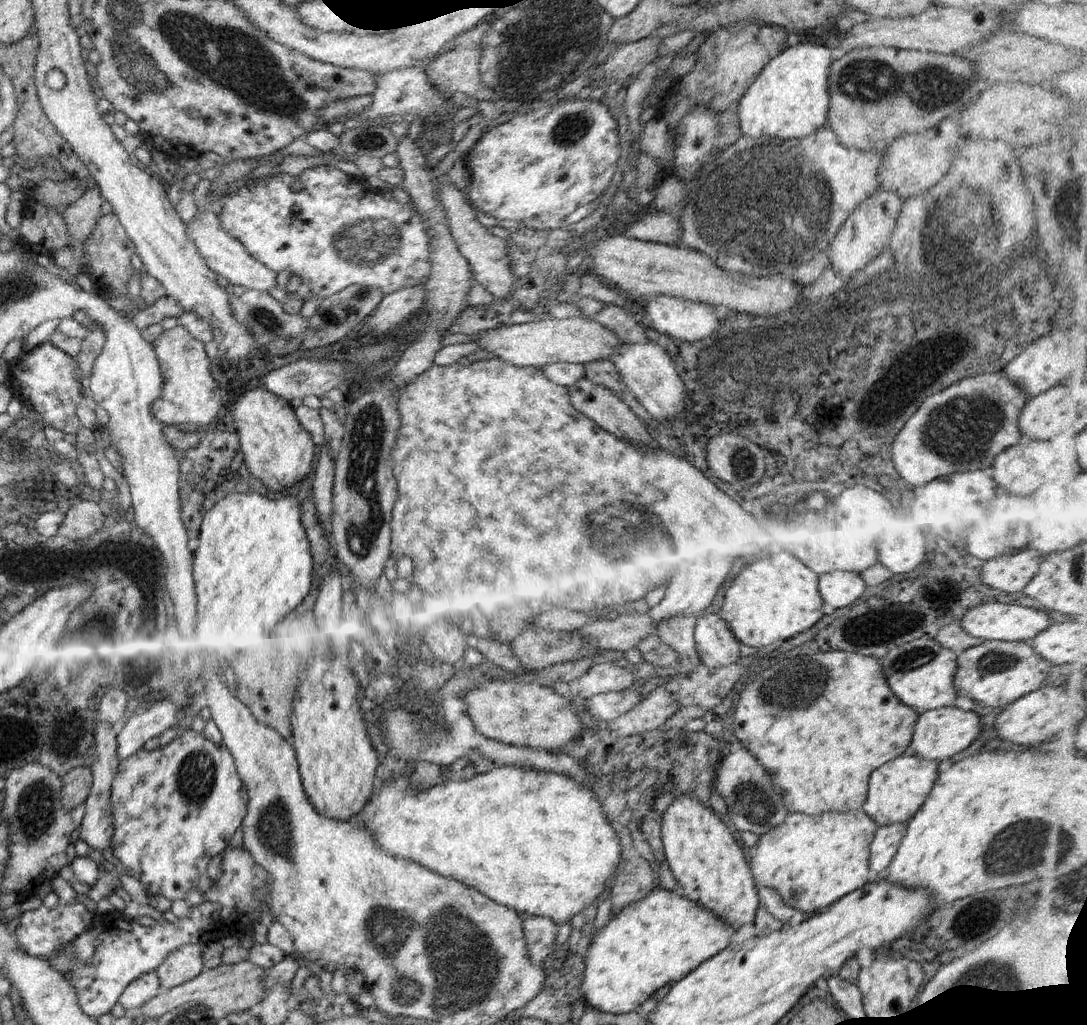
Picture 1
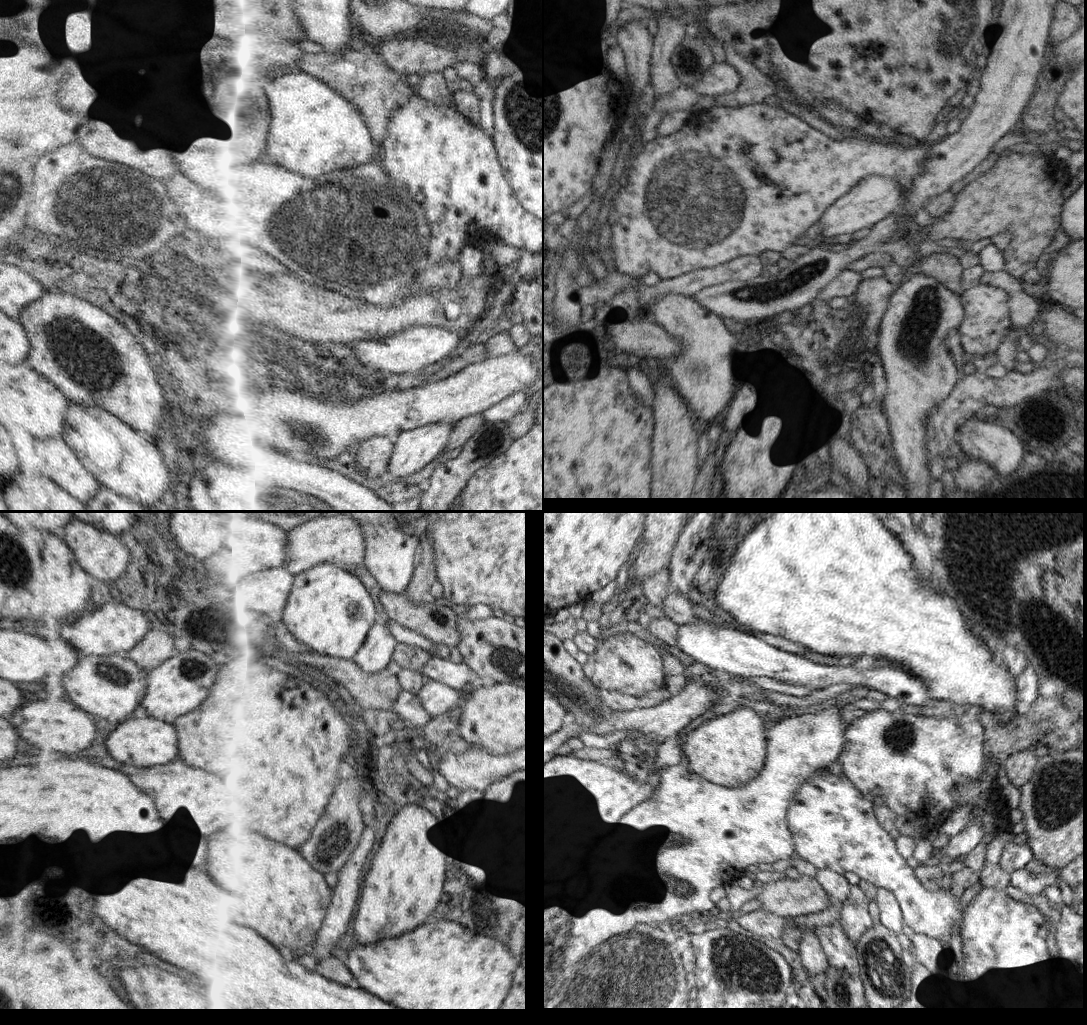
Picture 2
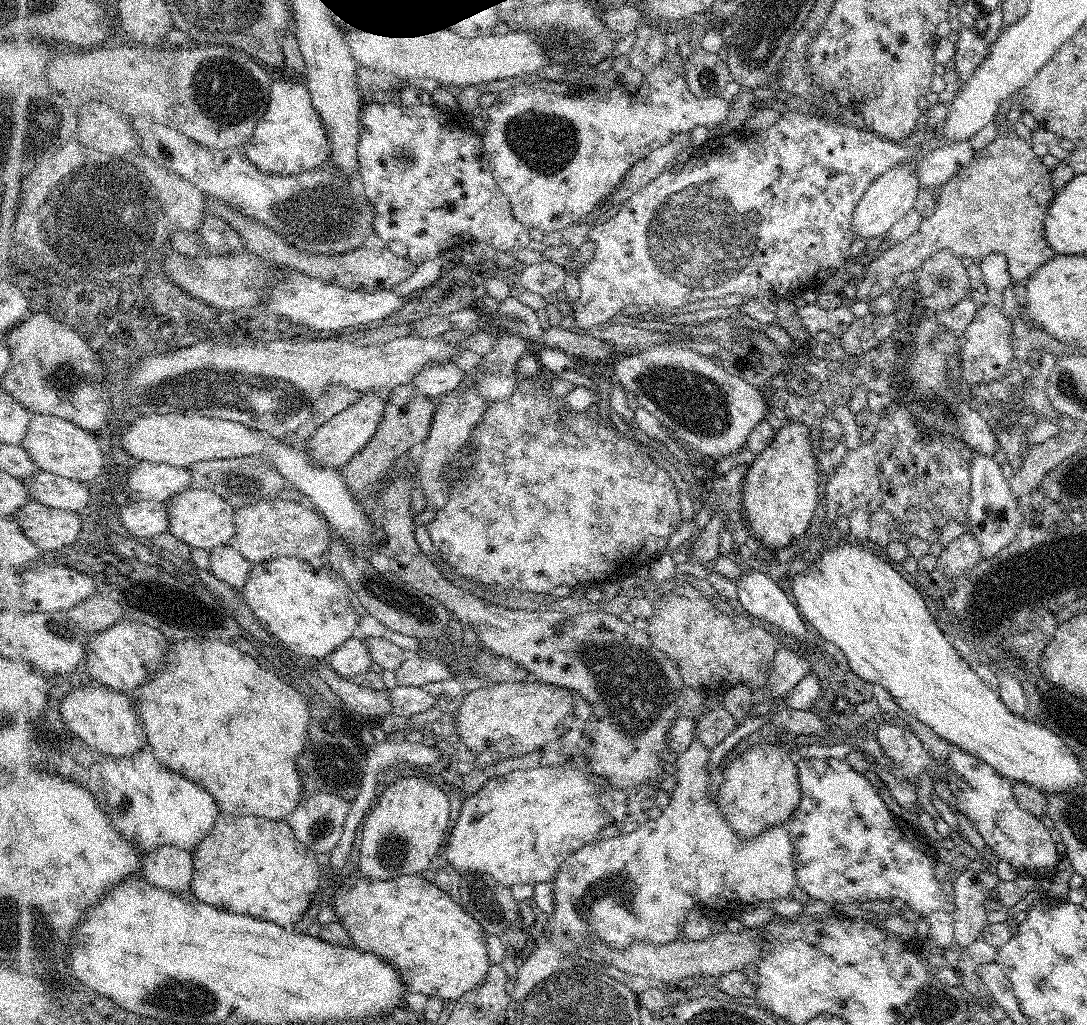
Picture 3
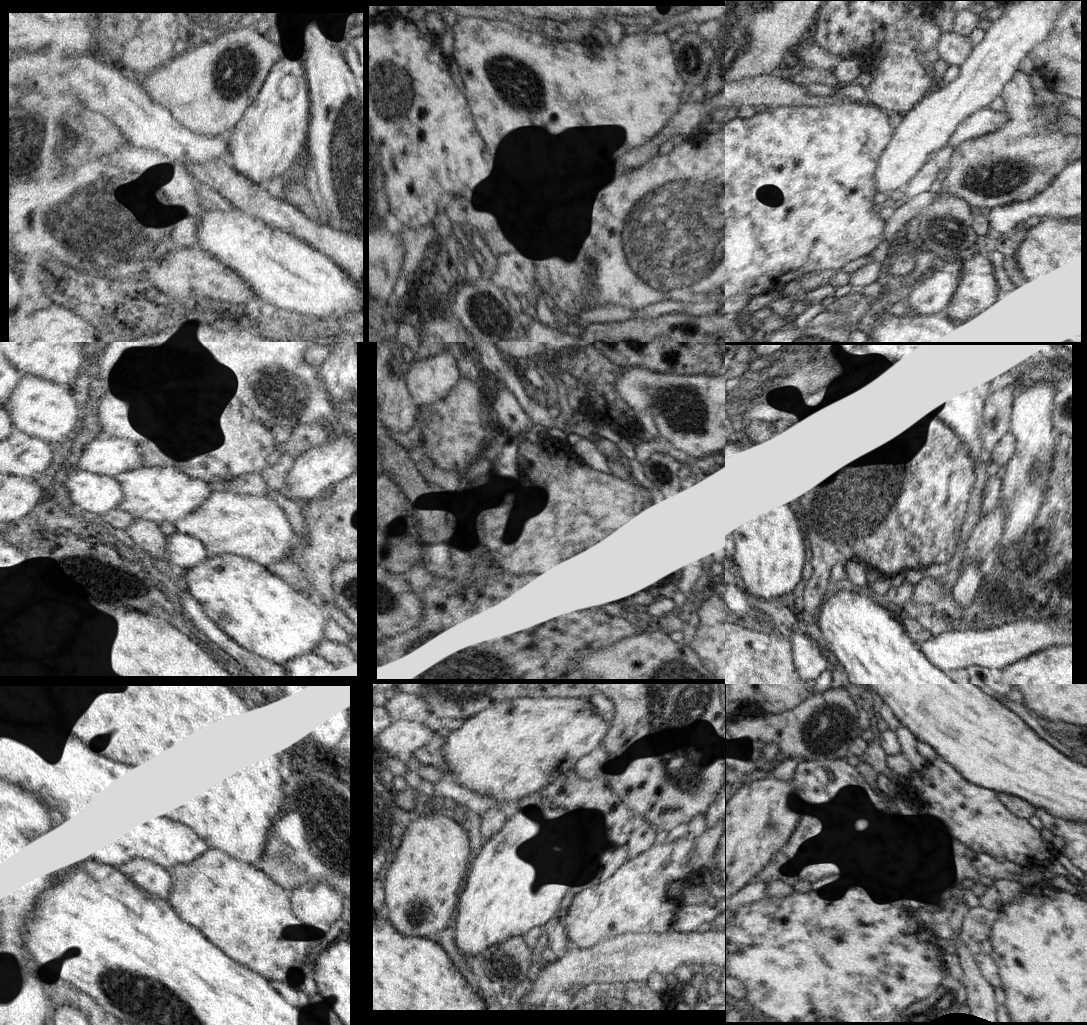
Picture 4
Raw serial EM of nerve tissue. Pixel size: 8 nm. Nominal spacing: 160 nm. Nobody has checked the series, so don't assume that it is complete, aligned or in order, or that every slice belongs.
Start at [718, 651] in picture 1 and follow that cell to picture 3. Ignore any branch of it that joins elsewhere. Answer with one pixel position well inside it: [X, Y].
[352, 658]

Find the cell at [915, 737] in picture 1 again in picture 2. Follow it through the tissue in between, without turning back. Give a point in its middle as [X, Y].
[141, 742]

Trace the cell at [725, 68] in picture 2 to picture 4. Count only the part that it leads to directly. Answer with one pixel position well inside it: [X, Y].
[532, 101]

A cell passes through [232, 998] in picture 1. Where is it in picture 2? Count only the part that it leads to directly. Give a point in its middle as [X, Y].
[782, 898]

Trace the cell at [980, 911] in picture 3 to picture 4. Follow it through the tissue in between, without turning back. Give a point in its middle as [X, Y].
[979, 998]

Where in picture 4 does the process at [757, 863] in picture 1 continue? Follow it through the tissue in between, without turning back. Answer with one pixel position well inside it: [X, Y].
[236, 907]

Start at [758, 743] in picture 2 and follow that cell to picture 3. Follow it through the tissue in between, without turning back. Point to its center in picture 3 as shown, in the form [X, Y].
[758, 789]

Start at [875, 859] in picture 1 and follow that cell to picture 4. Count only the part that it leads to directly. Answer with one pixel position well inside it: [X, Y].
[148, 876]

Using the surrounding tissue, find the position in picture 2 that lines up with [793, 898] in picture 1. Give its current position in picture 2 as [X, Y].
[303, 945]

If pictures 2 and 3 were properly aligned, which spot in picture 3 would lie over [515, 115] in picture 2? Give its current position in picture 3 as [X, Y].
[517, 139]

